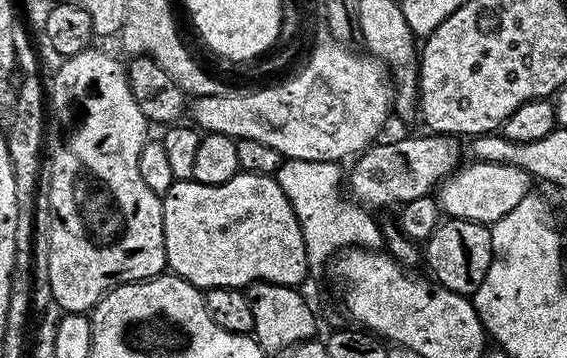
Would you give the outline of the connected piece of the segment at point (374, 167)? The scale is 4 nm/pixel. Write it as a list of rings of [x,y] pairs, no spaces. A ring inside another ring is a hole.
[[[432,132],[424,135],[426,138],[401,138],[398,142],[378,141],[369,147],[356,159],[357,162],[353,166],[353,171],[347,174],[347,190],[350,195],[360,205],[366,208],[374,208],[373,206],[391,206],[396,204],[404,204],[411,200],[419,200],[419,196],[430,196],[440,187],[445,179],[452,176],[455,171],[462,165],[461,150],[463,154],[463,146],[460,146],[456,137],[448,134],[434,134]]]

